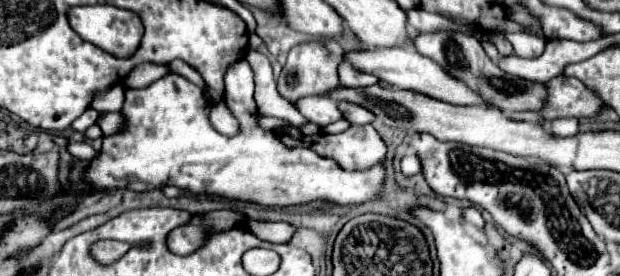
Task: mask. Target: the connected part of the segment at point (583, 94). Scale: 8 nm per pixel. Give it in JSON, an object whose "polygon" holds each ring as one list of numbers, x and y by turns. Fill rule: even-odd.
{"polygon":[[556,76,546,82,546,102,542,110,524,110,510,114,514,120,530,120,530,122,552,122,560,116,594,116,598,108,602,106,602,100,586,90,586,86,572,76]]}

